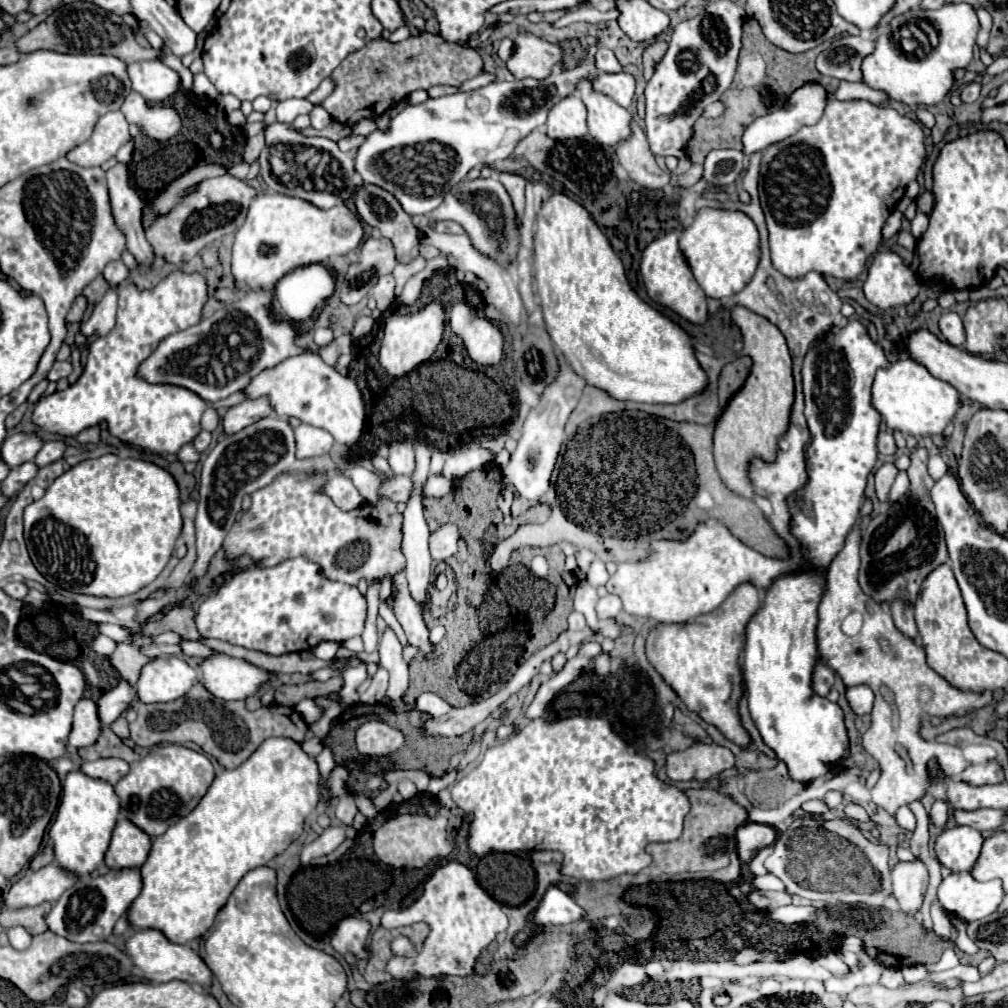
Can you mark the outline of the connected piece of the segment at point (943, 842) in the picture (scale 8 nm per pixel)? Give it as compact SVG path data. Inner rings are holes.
M953 827L953 829L943 829L943 833L937 837L935 851L939 861L955 871L971 871L981 855L983 847L983 835L973 829L973 827Z

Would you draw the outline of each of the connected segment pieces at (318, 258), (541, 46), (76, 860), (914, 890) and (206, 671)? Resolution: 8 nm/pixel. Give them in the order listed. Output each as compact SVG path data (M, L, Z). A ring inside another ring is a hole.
M281 193L257 195L243 227L233 243L233 277L243 291L273 291L275 283L289 271L311 263L325 263L329 257L347 255L363 241L363 227L355 213L343 203L331 209L319 209L313 203Z
M521 33L515 39L517 53L507 61L507 69L515 75L515 79L545 79L551 75L555 65L561 65L563 53L557 45Z
M71 771L63 781L61 805L49 829L49 837L55 841L57 863L77 875L93 873L95 867L103 863L117 815L119 815L119 797L115 795L111 783L93 779L81 771Z
M915 857L915 861L897 861L891 871L891 881L901 909L909 915L917 915L929 883L925 863L919 857Z
M215 653L199 667L199 681L205 683L209 693L225 701L247 699L261 685L269 683L269 677L269 671L263 667L229 657L225 653Z

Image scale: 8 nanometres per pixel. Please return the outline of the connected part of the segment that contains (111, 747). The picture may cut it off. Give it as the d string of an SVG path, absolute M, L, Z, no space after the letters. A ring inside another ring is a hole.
M109 727L103 729L101 737L87 749L79 749L79 755L85 759L85 761L91 761L91 759L99 759L99 757L121 757L125 759L127 763L133 763L133 761L139 761L139 755L129 749L117 735L113 735L113 731Z

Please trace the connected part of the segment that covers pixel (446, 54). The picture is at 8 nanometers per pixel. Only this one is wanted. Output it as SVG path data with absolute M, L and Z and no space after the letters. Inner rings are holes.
M423 33L419 37L409 37L401 43L389 43L383 37L365 45L365 49L351 53L333 73L337 87L323 101L329 115L345 125L355 125L367 117L383 115L393 103L403 101L409 93L417 89L429 89L433 85L461 85L473 79L483 69L483 59L475 49L461 47L457 43L443 41L439 35Z

